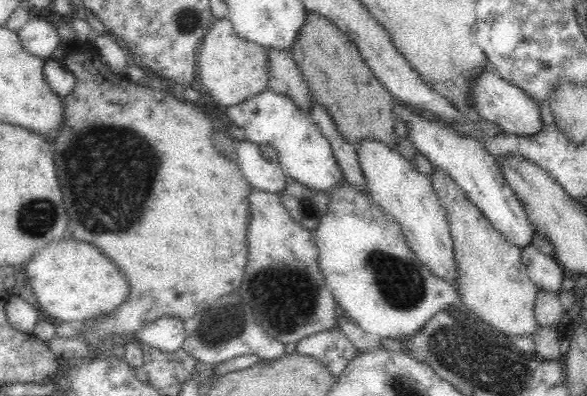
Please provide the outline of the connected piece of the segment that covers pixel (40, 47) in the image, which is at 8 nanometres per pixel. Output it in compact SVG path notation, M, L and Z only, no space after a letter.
M29 18L16 34L21 48L39 59L46 60L59 47L58 35L52 23L40 18Z

